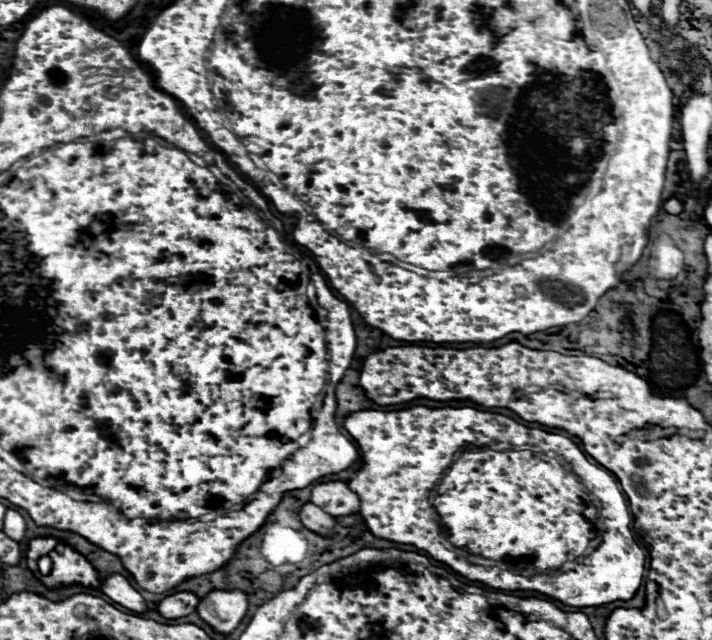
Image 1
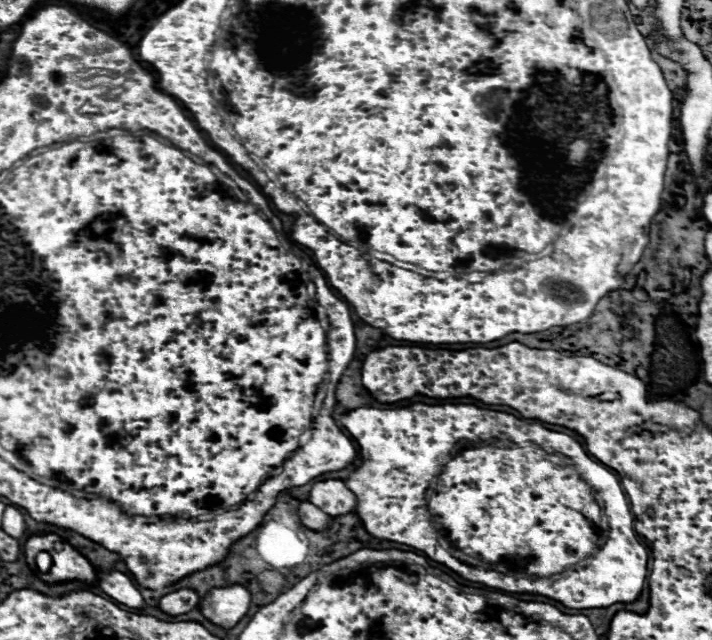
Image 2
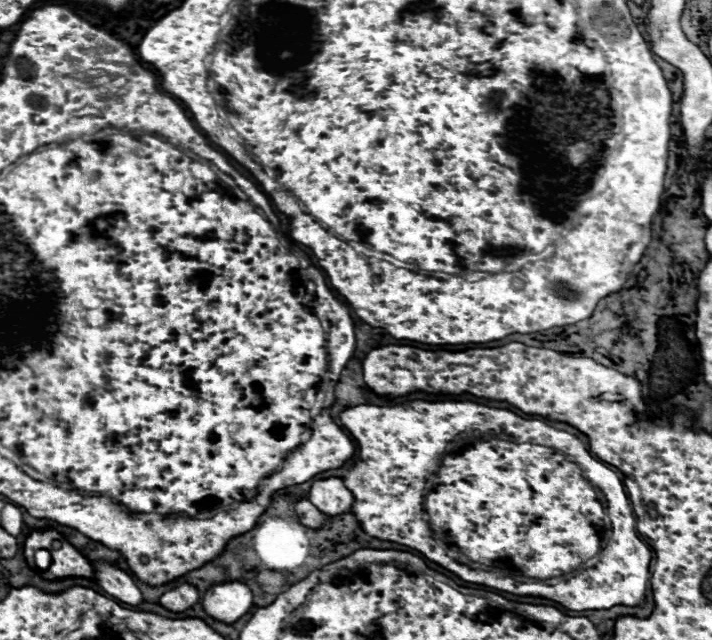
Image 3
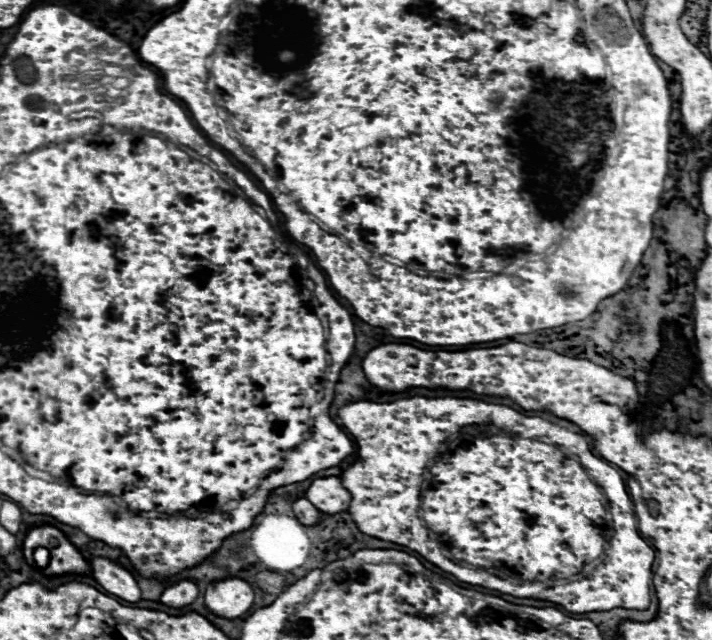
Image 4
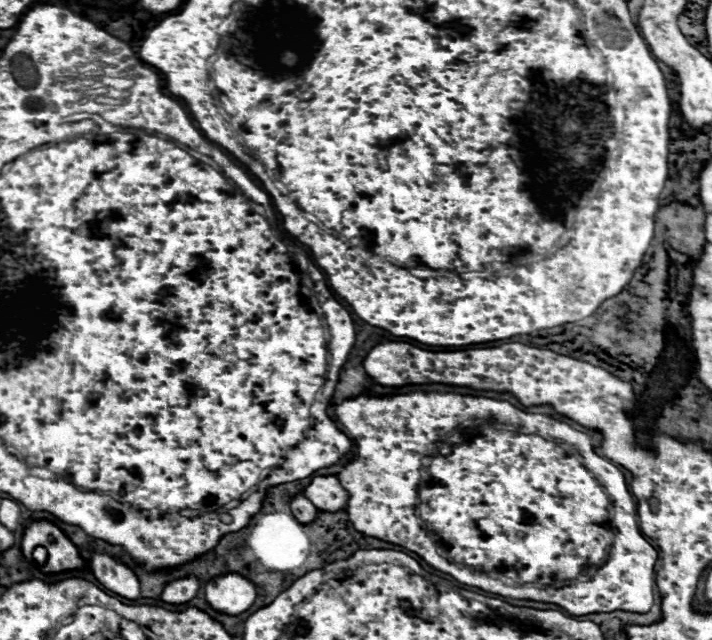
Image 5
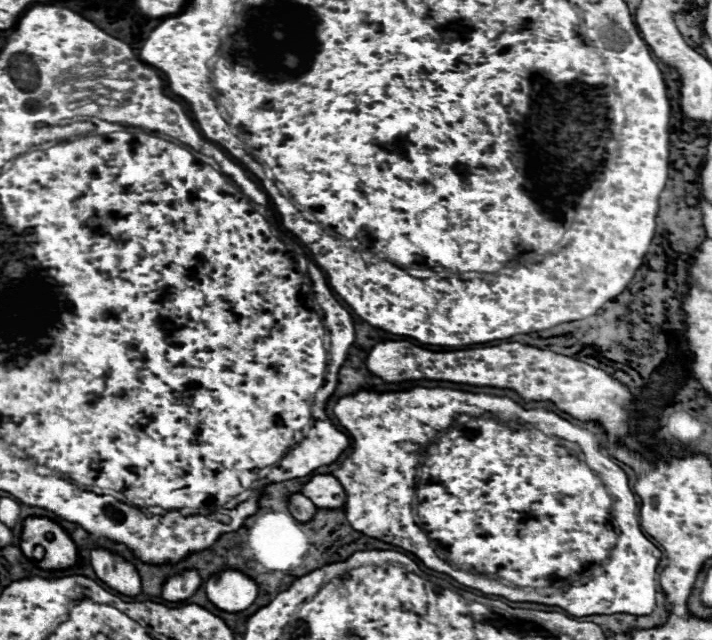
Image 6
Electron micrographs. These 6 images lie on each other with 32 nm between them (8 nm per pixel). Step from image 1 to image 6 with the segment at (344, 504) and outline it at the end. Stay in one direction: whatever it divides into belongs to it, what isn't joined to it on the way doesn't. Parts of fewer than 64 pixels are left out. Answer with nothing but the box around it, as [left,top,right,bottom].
[300,474,346,508]

